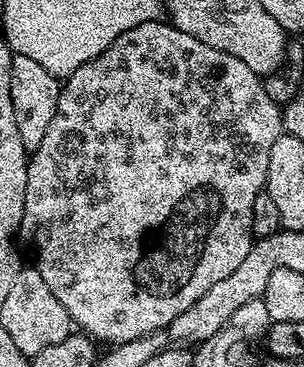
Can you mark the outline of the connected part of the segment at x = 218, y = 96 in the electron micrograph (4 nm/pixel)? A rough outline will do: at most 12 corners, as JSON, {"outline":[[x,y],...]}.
{"outline":[[163,19],[63,81],[23,227],[87,335],[254,243],[281,105]]}

